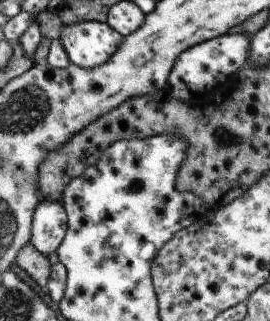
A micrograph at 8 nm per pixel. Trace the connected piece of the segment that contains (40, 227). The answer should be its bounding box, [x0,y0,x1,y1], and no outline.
[30,200,68,255]

